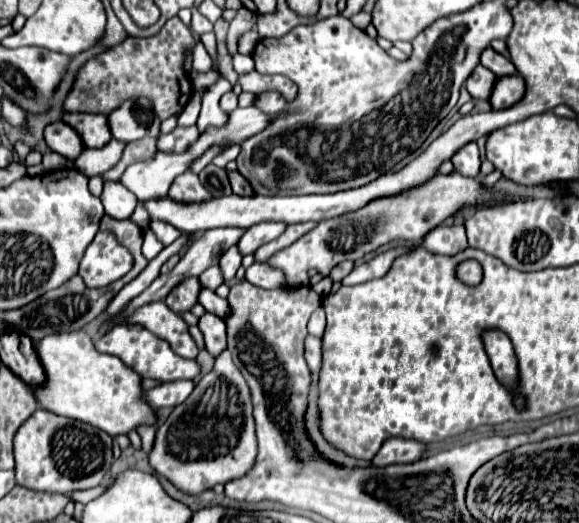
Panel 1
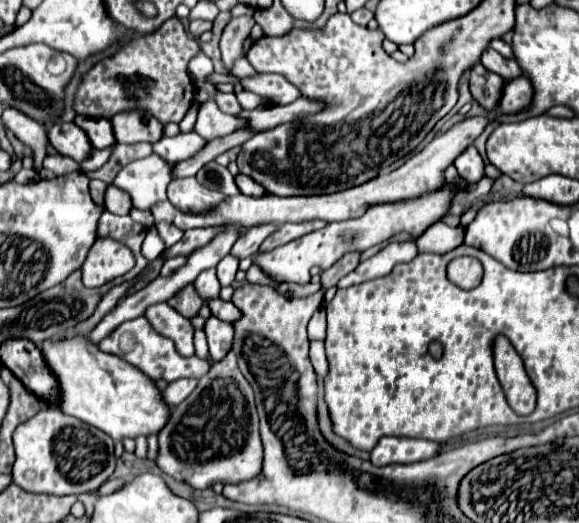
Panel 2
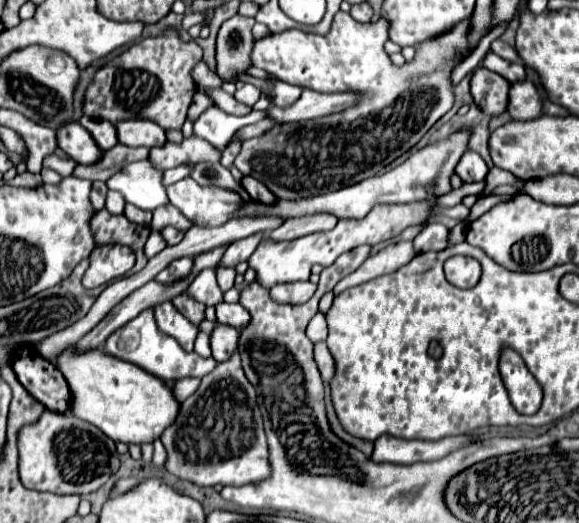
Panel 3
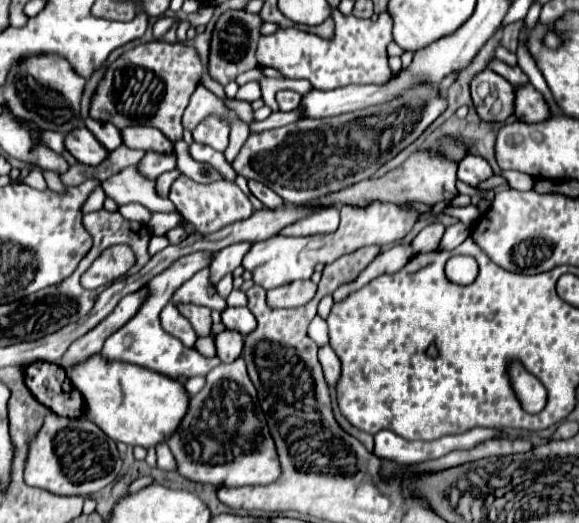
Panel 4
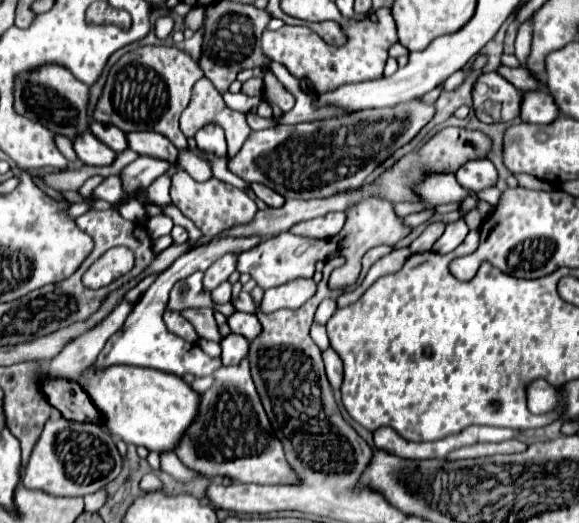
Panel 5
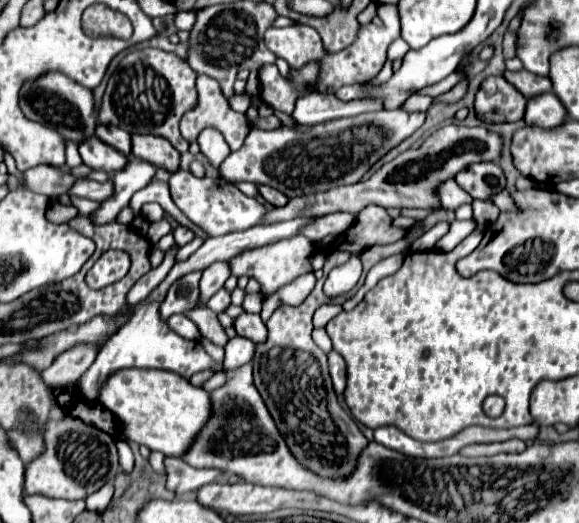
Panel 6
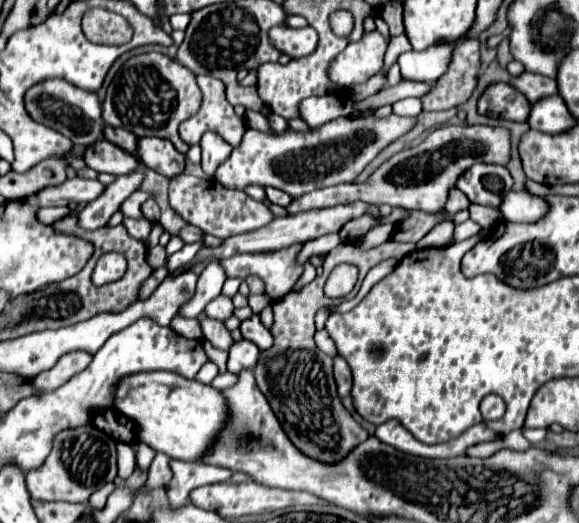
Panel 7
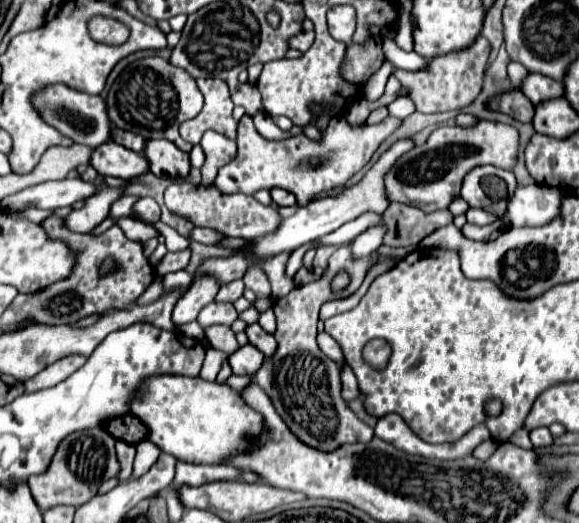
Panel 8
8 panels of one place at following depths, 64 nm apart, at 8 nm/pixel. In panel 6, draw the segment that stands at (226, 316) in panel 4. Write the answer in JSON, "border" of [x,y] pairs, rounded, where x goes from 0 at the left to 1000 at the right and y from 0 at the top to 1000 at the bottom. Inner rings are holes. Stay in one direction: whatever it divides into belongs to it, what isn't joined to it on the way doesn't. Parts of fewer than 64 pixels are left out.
{"border":[[[418,600],[408,608],[404,627],[411,635],[411,642],[421,642],[428,650],[435,650],[439,658],[456,658],[463,631],[459,620],[453,616],[449,600]]]}

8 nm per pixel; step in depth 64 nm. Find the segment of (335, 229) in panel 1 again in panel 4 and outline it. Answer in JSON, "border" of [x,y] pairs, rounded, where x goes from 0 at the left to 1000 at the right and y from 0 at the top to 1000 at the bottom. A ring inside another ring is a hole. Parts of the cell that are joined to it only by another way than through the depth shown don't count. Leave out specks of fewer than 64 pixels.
{"border":[[[604,390],[591,398],[591,424],[577,447],[560,451],[528,451],[528,455],[501,455],[501,451],[470,451],[453,463],[439,463],[421,489],[421,516],[435,520],[439,543],[466,554],[487,543],[501,543],[508,535],[532,535],[542,524],[546,505],[570,505],[591,486],[611,482],[625,470],[663,470],[694,459],[715,432],[722,409],[687,398],[684,390],[636,390],[636,398],[608,398]]]}

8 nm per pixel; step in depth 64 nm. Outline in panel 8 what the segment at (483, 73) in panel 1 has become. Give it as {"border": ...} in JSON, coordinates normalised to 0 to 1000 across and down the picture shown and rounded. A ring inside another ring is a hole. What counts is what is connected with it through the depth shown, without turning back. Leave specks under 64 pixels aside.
{"border":[[[881,172],[870,184],[860,184],[857,191],[846,195],[846,203],[881,218],[884,226],[891,226],[898,233],[919,233],[919,222],[926,214],[922,199],[898,172]]]}

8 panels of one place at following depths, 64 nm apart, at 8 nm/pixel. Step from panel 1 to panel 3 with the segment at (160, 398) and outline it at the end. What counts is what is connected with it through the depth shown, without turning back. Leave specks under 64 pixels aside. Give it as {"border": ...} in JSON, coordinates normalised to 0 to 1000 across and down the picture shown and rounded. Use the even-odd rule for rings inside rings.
{"border":[[[332,723],[307,727],[307,730],[301,734],[301,757],[314,769],[314,765],[321,765],[332,750],[339,750],[342,738],[345,738],[345,727],[332,727]]]}

